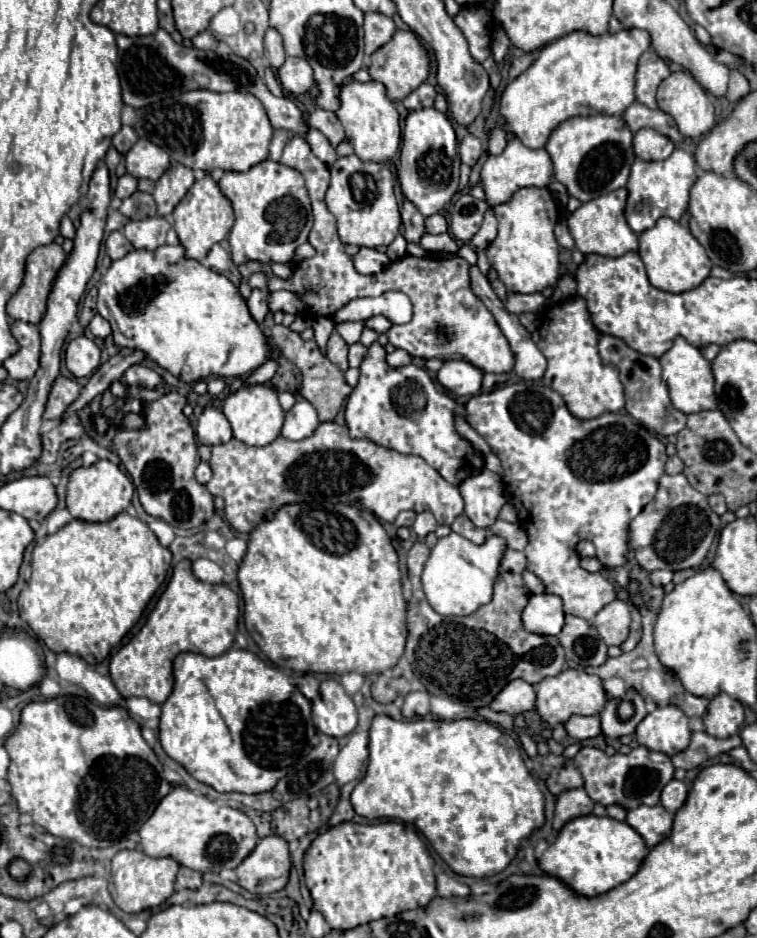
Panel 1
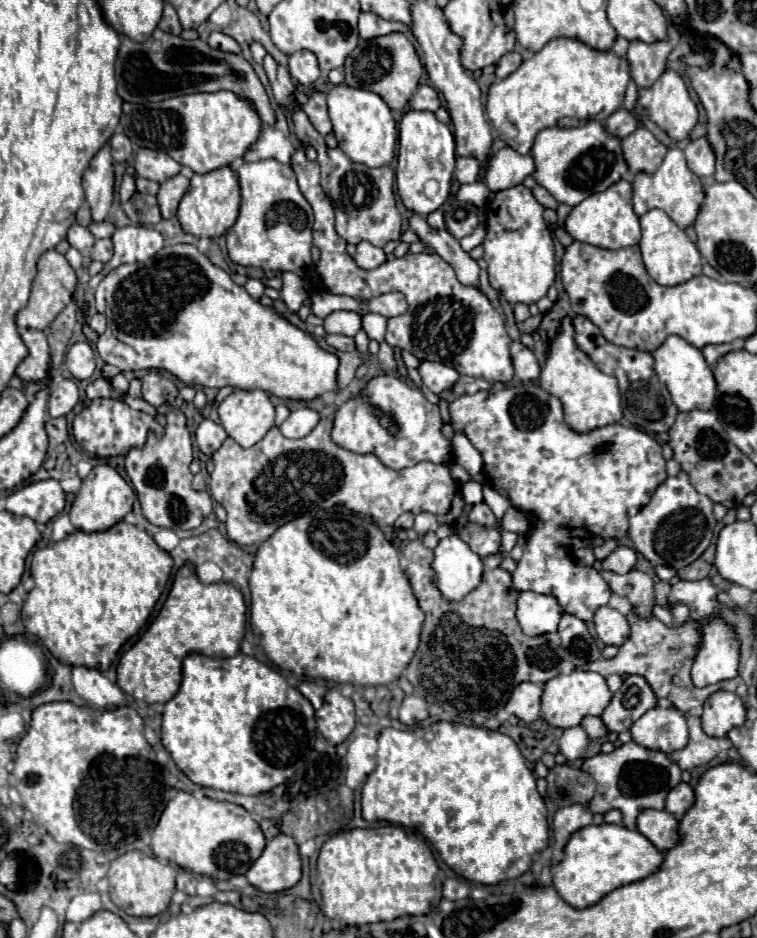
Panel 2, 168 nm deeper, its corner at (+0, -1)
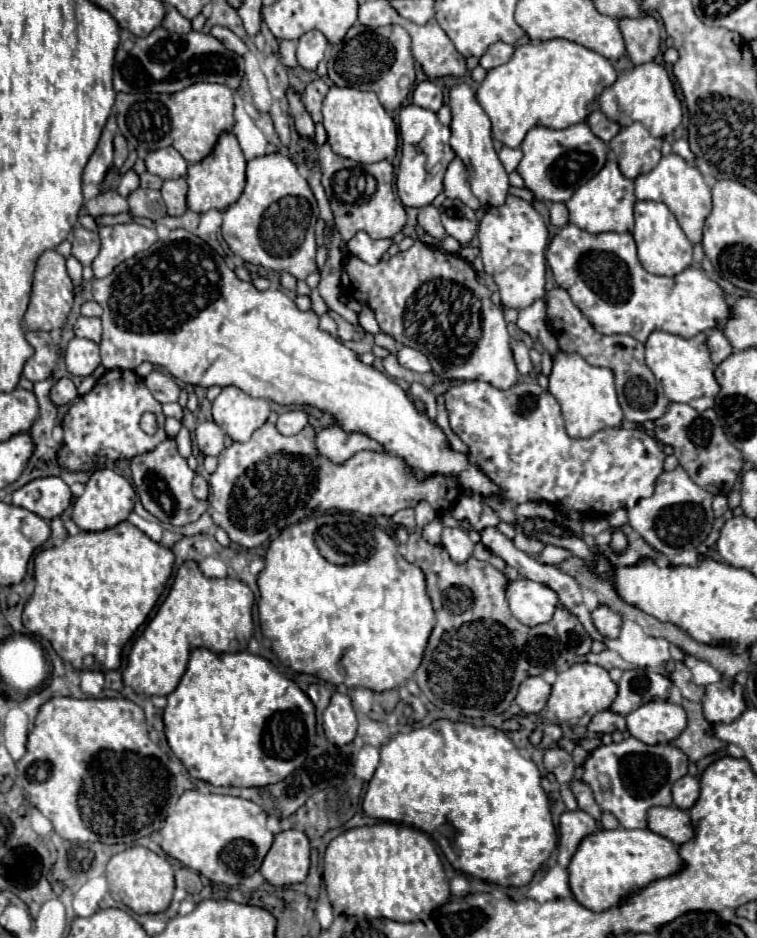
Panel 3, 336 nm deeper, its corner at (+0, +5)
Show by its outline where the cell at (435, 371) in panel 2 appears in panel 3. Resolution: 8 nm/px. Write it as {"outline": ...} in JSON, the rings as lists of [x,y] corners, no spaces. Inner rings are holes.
{"outline":[[[402,346],[396,356],[398,356],[398,362],[400,362],[404,368],[412,370],[412,372],[420,372],[420,374],[430,372],[430,362],[428,362],[428,358],[426,358],[420,350]]]}

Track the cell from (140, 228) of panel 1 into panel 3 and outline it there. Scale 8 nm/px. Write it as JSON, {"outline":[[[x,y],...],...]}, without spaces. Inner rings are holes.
{"outline":[[[128,222],[128,224],[100,228],[100,240],[102,240],[102,250],[92,262],[94,278],[108,276],[126,258],[132,258],[134,254],[148,250],[158,240],[158,234],[156,228]]]}

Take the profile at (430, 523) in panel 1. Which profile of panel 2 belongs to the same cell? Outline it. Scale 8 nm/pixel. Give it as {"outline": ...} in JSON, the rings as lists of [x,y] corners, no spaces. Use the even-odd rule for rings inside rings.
{"outline":[[[420,512],[418,516],[416,516],[416,522],[414,522],[414,532],[422,538],[426,532],[430,532],[430,530],[438,530],[438,520],[436,520],[436,516],[434,514],[430,514],[430,512]]]}

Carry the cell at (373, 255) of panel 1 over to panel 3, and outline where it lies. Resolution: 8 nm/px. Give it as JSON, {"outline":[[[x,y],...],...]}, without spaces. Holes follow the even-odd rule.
{"outline":[[[358,232],[352,240],[346,242],[350,254],[364,260],[366,264],[378,264],[382,254],[390,248],[392,240],[372,240],[366,232]]]}

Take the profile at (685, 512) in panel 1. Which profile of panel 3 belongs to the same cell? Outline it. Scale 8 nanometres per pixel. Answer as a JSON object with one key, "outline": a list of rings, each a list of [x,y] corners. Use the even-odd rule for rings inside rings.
{"outline":[[[678,466],[672,472],[662,472],[656,480],[656,490],[652,498],[642,498],[632,510],[628,510],[628,524],[660,554],[676,556],[682,550],[698,548],[710,534],[714,514],[712,514],[712,494],[690,480],[686,470]]]}

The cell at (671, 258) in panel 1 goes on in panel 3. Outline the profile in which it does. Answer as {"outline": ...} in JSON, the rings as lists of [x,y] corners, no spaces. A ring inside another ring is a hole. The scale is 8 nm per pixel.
{"outline":[[[650,200],[636,202],[634,218],[636,218],[636,226],[632,236],[638,246],[638,260],[648,272],[658,276],[676,276],[688,266],[692,266],[692,242],[686,238],[686,234],[682,232],[680,224],[676,222],[674,214],[668,210],[666,204],[650,202]]]}

